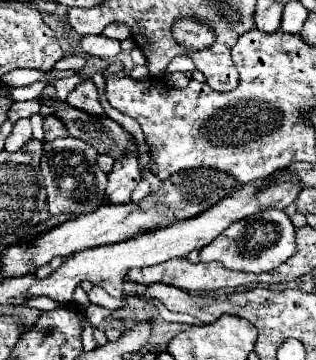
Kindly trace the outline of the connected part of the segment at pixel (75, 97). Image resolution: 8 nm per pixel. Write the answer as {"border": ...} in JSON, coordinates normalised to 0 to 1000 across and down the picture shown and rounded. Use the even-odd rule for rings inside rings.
{"border":[[[266,222],[253,228],[215,267],[215,289],[247,300],[247,306],[272,306],[278,317],[329,317],[329,300],[316,294],[310,278],[310,256],[291,222]]]}

